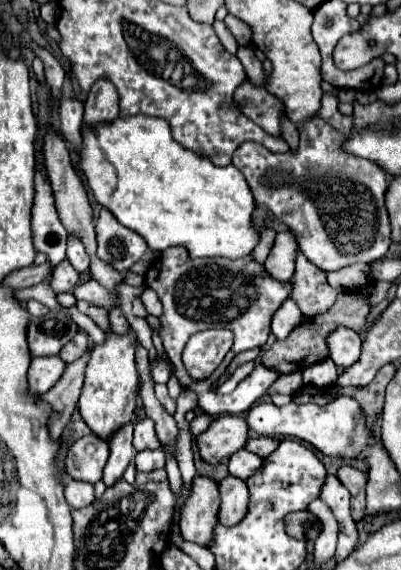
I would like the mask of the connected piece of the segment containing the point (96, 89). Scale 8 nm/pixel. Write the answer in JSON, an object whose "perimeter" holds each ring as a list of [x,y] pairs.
{"perimeter":[[[109,79],[95,81],[85,101],[85,121],[113,121],[119,117],[119,93]]]}

